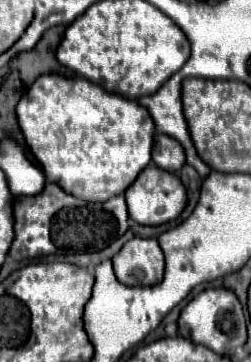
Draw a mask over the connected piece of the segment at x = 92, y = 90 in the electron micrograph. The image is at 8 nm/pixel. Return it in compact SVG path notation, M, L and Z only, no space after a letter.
M55 73L41 75L21 97L17 105L17 119L31 153L43 167L45 177L63 185L67 193L75 193L75 197L87 203L103 203L125 193L135 177L151 163L155 141L155 121L151 113L137 101L119 93L109 93L101 85L83 77L63 77Z

